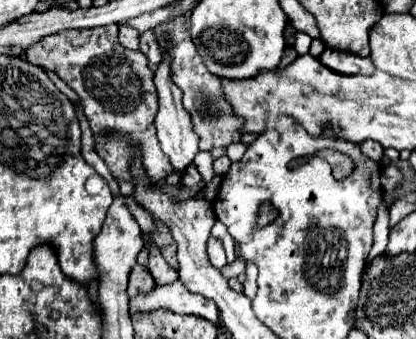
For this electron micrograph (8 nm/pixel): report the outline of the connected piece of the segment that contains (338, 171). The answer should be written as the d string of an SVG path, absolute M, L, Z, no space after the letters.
M327 149L327 151L319 151L319 153L315 153L315 155L323 157L323 159L331 165L335 179L347 177L347 175L353 171L353 161L351 161L347 155L339 153L339 151L329 151L329 149Z

